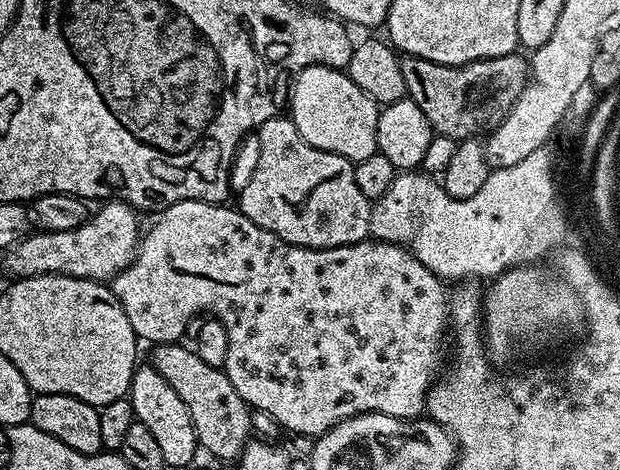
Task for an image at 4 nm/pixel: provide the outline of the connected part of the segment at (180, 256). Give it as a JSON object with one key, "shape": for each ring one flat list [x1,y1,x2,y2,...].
{"shape":[[183,200,160,211,158,218,161,219,150,228,149,235,140,239,133,263,111,280,113,295,117,297,119,304,123,304,123,312,127,312,131,328,137,333,138,339,145,341,146,338,149,344,181,342,189,321,196,314,202,313,201,315,218,318,227,328,228,334,227,360,223,369,231,384,235,384,235,392,239,392,239,396,243,396,243,400,254,411,262,410,267,417,274,418,283,429,290,430,293,434,306,434,309,440,316,439,318,434,325,434,336,422,342,422,351,416,382,414,417,420,426,413,429,389,442,369,441,341,447,338,447,327,451,322,451,294,450,291,445,291,446,283,441,277,423,265,412,250,396,242,376,240,318,250,303,248,287,244,281,238,267,232,267,228,259,228,259,224,252,222,240,209,233,207,232,210,229,204,216,202]]}

